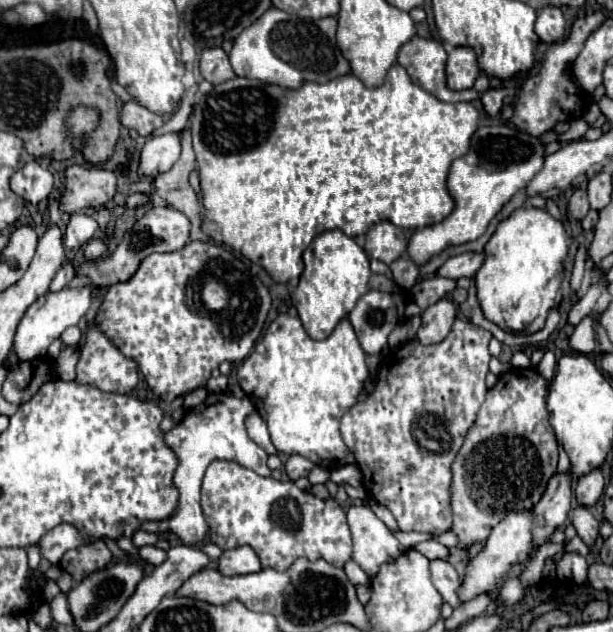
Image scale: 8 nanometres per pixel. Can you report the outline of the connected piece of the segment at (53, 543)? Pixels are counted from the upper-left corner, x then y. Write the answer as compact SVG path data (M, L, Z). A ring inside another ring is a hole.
M56 526L56 530L50 530L48 534L44 534L44 538L40 538L40 542L36 544L42 552L42 558L46 558L50 564L58 564L60 558L72 550L78 548L84 540L80 538L78 530L74 526Z

